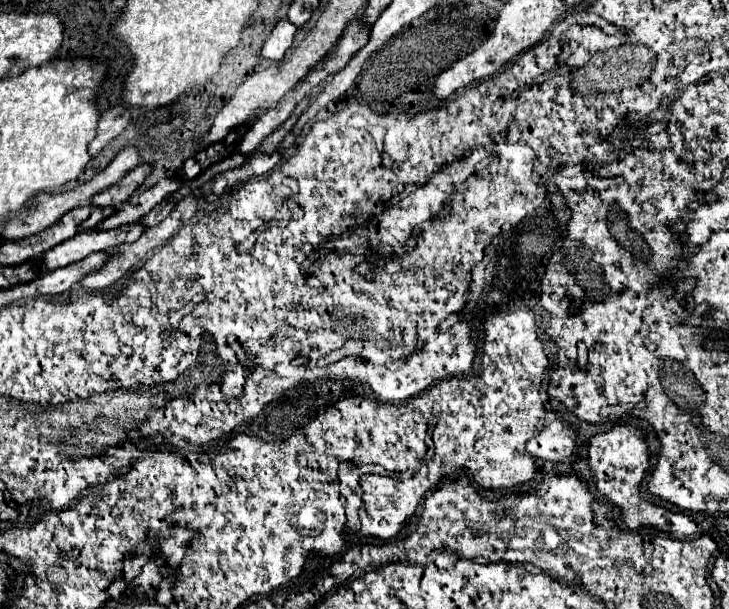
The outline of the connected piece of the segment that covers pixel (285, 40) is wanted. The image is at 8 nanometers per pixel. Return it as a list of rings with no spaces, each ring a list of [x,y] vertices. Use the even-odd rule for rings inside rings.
[[[279,20],[269,36],[269,40],[265,42],[261,54],[265,58],[271,58],[271,60],[281,60],[283,54],[287,52],[287,48],[291,46],[293,42],[293,36],[295,36],[297,28],[289,22],[289,20]]]

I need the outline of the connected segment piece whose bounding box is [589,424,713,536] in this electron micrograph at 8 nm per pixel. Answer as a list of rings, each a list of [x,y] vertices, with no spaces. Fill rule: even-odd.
[[[619,424],[607,432],[595,434],[589,440],[589,466],[597,478],[597,490],[607,500],[623,508],[623,520],[631,530],[637,530],[639,526],[657,526],[675,536],[695,536],[695,534],[709,532],[713,526],[713,518],[709,520],[707,516],[687,516],[683,512],[671,512],[665,506],[647,502],[641,496],[643,480],[645,474],[649,472],[649,460],[651,460],[651,452],[645,442],[645,430],[637,426]]]

